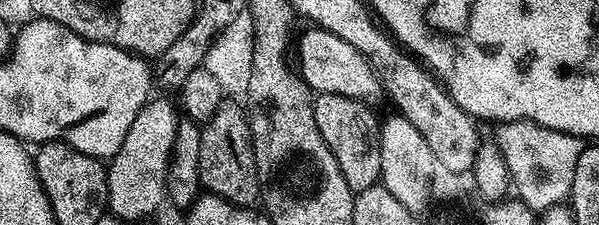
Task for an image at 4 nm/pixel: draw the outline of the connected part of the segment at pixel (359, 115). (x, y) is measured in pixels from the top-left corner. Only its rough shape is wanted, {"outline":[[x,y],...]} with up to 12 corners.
{"outline":[[319,93],[314,122],[353,193],[380,180],[378,117]]}

